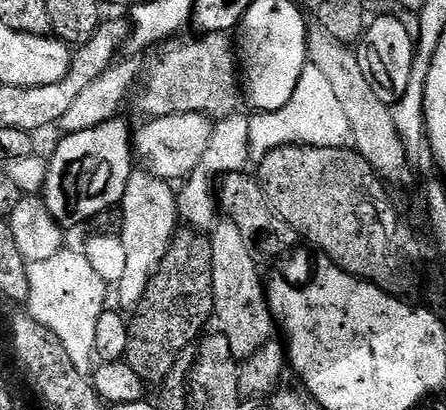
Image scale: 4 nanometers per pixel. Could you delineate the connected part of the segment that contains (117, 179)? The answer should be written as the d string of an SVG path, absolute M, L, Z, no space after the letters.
M122 120L105 122L91 130L76 132L59 137L58 147L54 155L49 155L46 167L46 183L42 185L40 197L46 204L46 210L54 216L55 222L63 228L89 223L92 216L105 210L113 210L124 196L124 188L128 188L128 180L132 173L132 130Z

